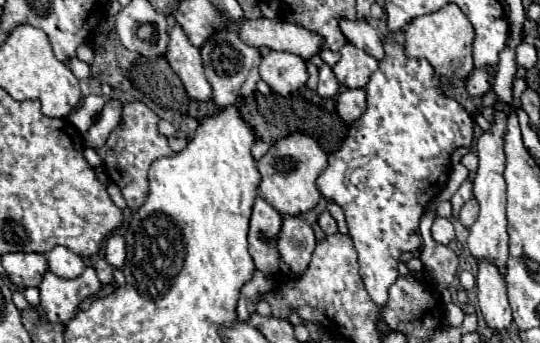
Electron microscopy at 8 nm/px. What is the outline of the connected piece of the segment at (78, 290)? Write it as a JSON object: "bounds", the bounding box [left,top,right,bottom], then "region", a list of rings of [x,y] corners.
{"bounds":[40,265,100,323],"region":[[[88,265],[84,273],[76,279],[64,279],[48,271],[40,283],[40,313],[46,315],[48,321],[68,323],[74,315],[78,305],[100,291],[100,281],[96,271]]]}

